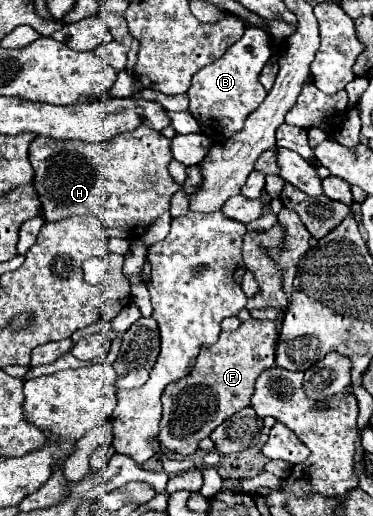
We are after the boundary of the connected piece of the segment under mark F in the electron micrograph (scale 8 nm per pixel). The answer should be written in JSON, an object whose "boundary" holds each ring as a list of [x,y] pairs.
{"boundary":[[[248,320],[242,322],[234,332],[221,331],[214,346],[200,352],[192,372],[164,388],[162,394],[162,420],[158,440],[164,448],[178,454],[194,454],[198,450],[198,440],[212,434],[226,418],[236,414],[240,408],[250,406],[250,396],[254,392],[254,382],[264,368],[274,366],[278,332],[272,320]]]}

